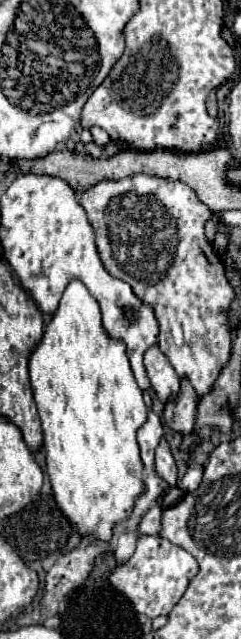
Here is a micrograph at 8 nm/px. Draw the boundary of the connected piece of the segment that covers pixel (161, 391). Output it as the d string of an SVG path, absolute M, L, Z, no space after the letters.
M157 345L147 349L143 363L145 363L151 387L157 393L157 397L161 401L167 401L169 397L175 397L175 393L179 391L179 381L181 379L175 373L175 369L171 367L169 359L159 351Z

